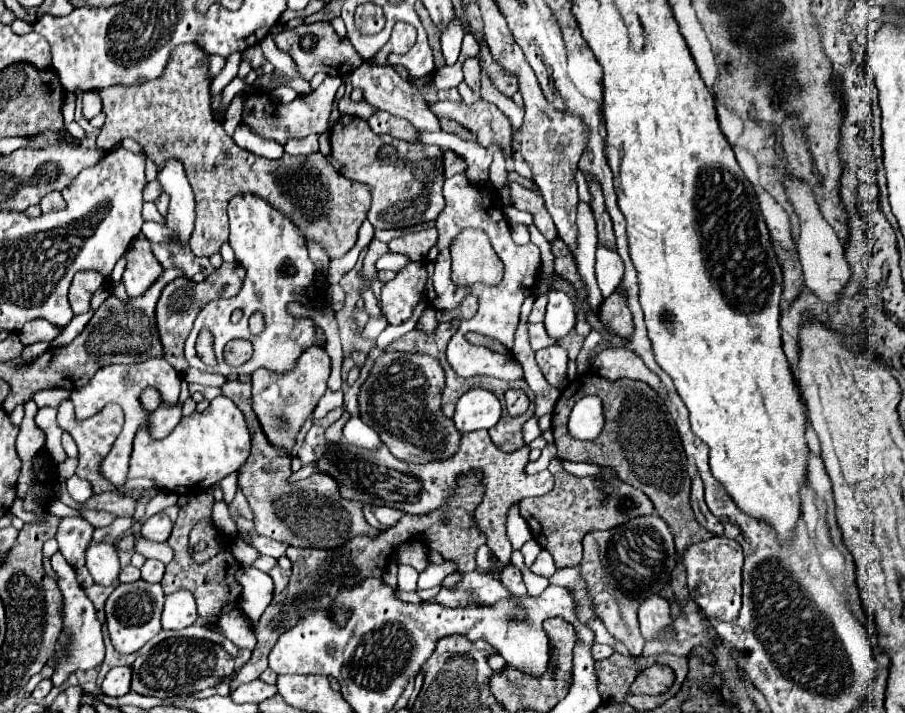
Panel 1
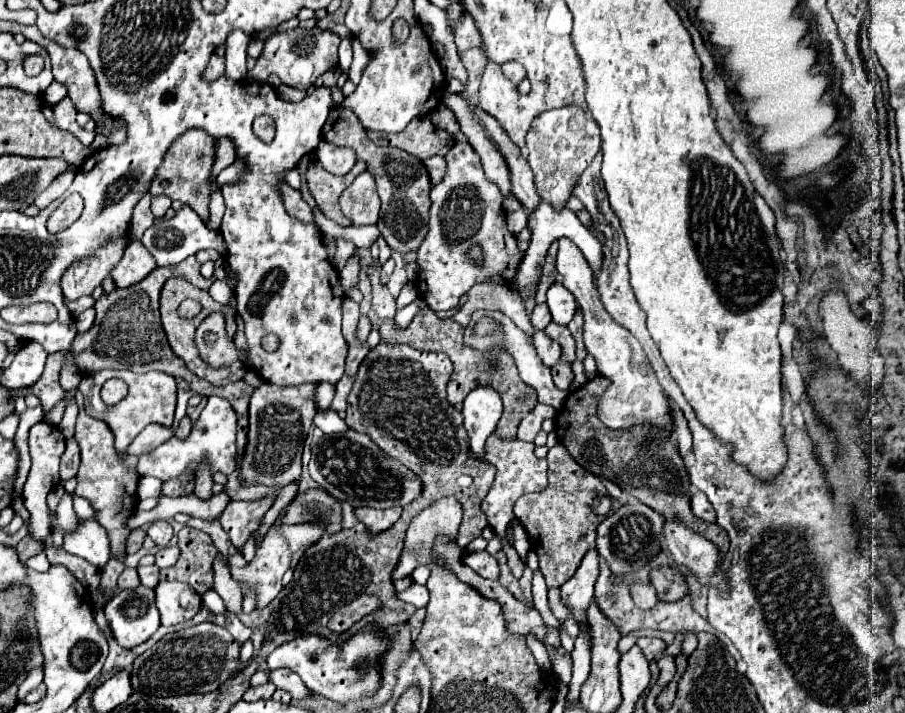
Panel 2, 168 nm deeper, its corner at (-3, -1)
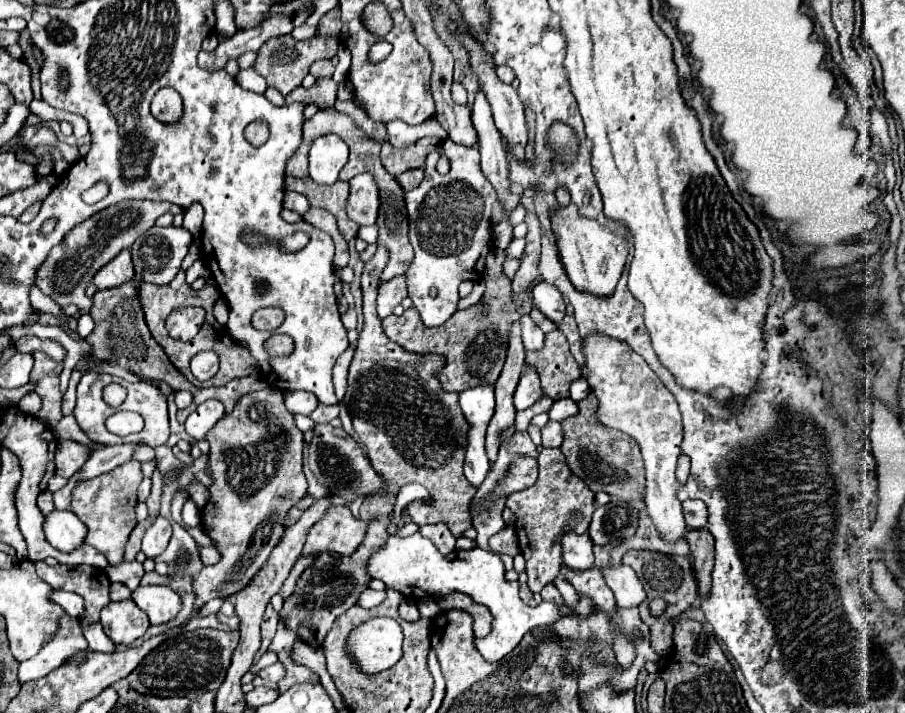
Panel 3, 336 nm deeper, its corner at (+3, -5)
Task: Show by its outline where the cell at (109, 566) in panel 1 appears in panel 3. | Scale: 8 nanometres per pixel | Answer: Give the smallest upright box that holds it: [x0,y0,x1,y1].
[44,510,86,552]

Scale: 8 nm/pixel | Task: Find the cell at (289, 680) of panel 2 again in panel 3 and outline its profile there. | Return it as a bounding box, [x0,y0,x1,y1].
[258,662,284,682]

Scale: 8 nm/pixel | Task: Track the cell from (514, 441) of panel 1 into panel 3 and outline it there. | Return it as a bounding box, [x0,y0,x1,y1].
[382,248,532,392]

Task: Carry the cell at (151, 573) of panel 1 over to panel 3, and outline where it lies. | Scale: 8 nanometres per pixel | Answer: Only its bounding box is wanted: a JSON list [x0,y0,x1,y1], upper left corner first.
[106,562,144,590]

